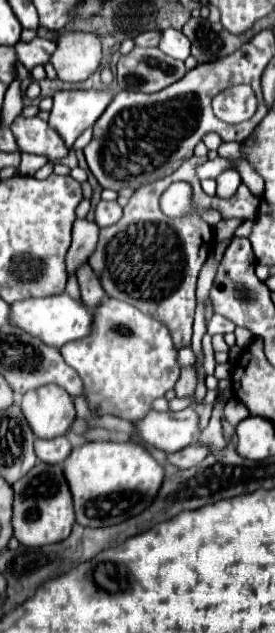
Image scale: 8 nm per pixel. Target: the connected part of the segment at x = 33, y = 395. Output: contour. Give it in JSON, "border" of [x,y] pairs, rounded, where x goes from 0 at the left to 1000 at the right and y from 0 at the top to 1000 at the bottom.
{"border":[[[160,608],[102,618],[80,627],[80,652],[131,690],[153,694],[240,687],[276,662],[262,627],[211,608]]]}

